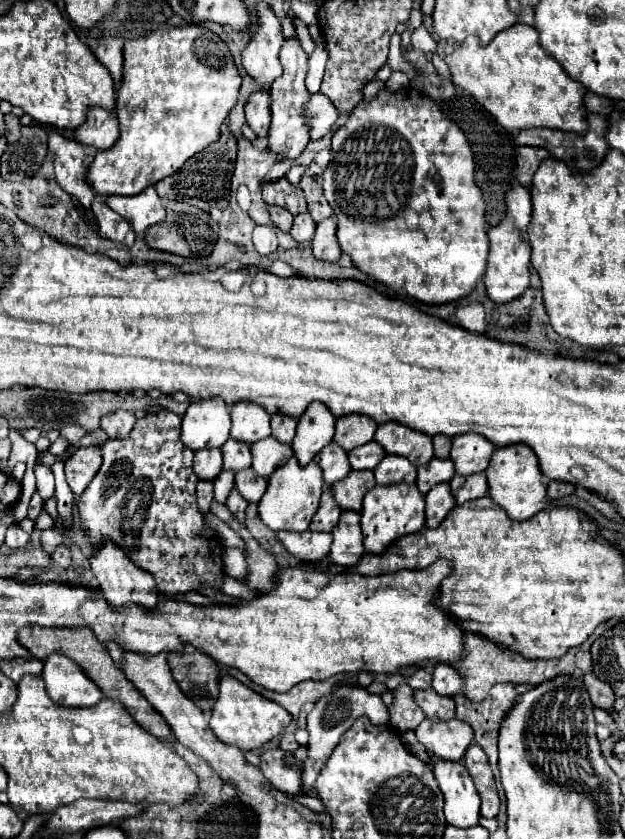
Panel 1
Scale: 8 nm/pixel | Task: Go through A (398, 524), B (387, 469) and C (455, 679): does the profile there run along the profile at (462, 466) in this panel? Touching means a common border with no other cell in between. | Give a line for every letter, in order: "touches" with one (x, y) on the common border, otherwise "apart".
A: apart
B: apart
C: apart

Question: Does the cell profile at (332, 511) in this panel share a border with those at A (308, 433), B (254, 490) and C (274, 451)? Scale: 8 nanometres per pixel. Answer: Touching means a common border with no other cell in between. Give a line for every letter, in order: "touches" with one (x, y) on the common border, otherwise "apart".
A: apart
B: apart
C: apart

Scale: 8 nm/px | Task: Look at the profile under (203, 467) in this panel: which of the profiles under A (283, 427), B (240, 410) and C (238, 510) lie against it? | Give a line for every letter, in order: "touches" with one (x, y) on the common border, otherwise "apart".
A: apart
B: apart
C: apart

